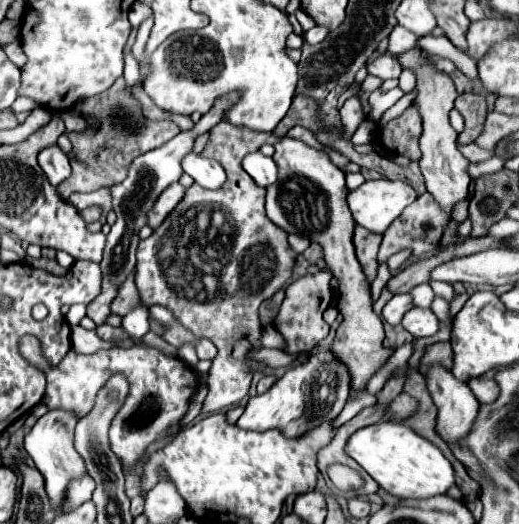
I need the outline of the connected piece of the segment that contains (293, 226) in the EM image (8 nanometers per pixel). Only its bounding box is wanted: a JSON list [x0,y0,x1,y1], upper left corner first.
[266,137,392,389]

